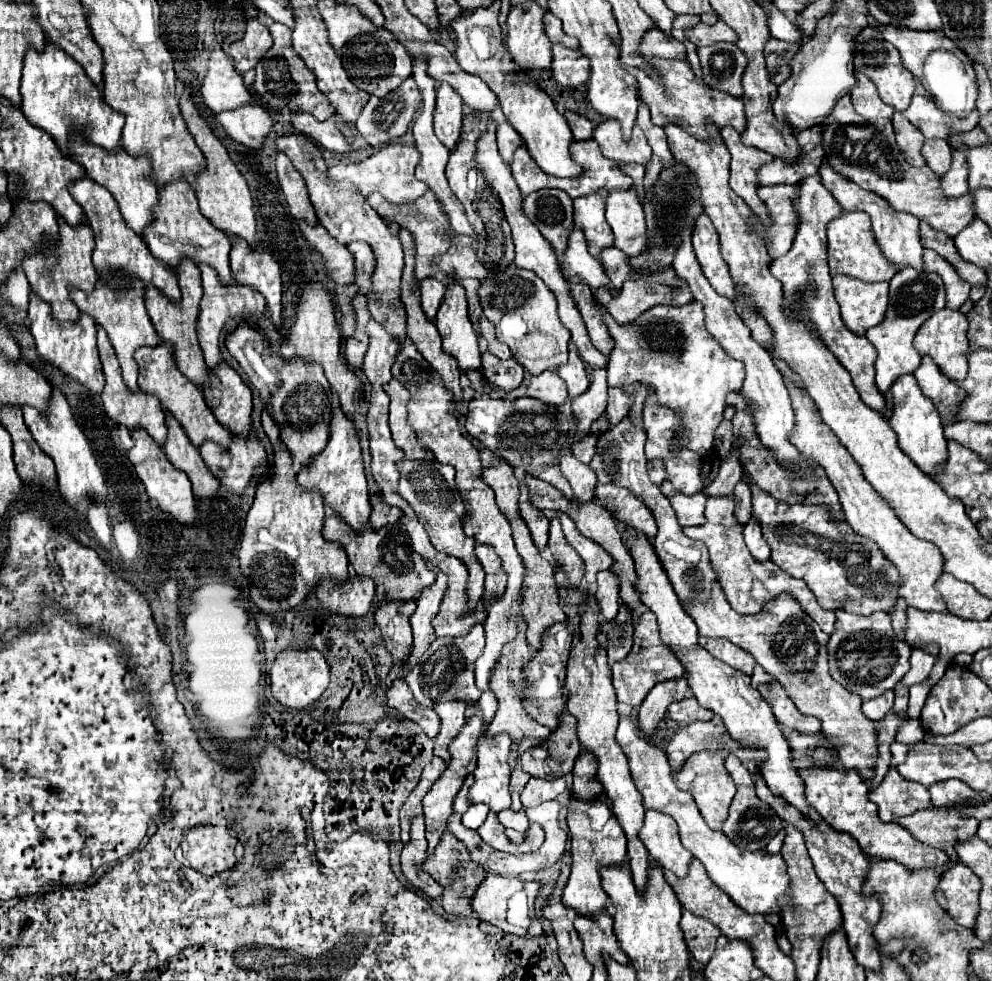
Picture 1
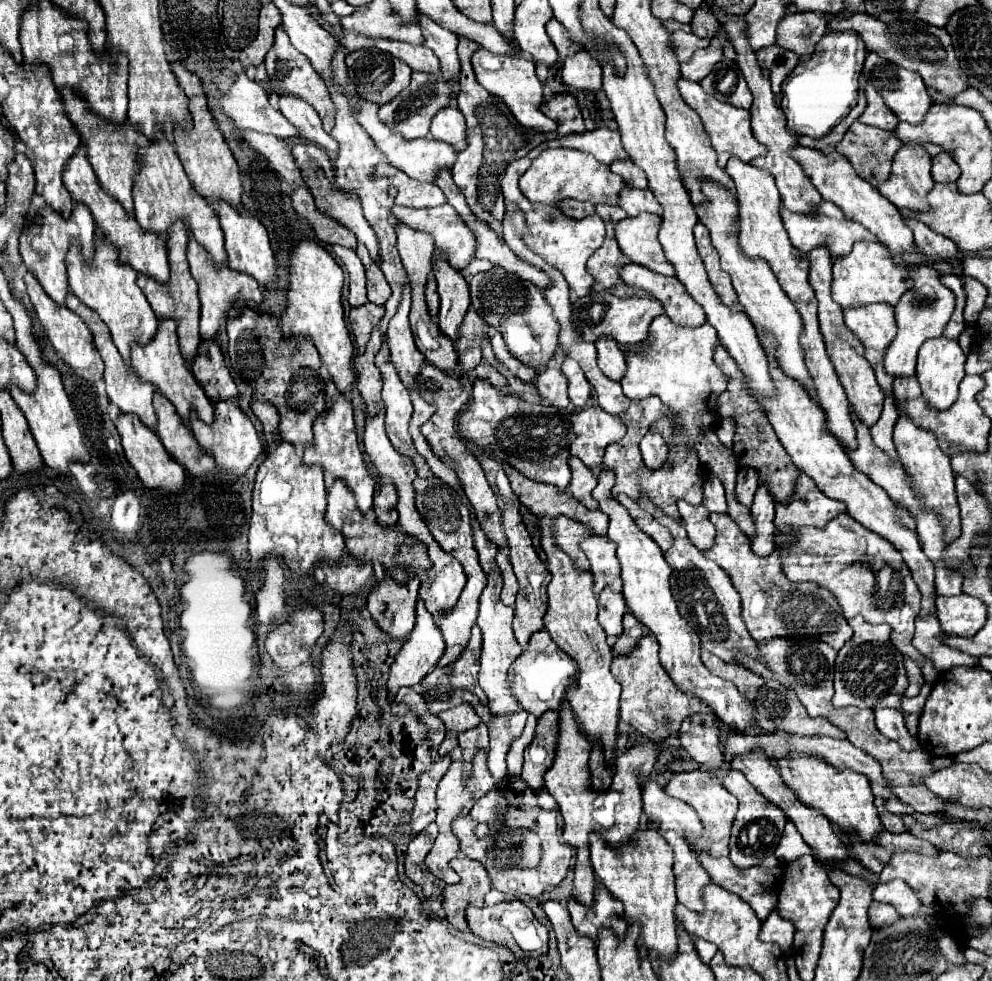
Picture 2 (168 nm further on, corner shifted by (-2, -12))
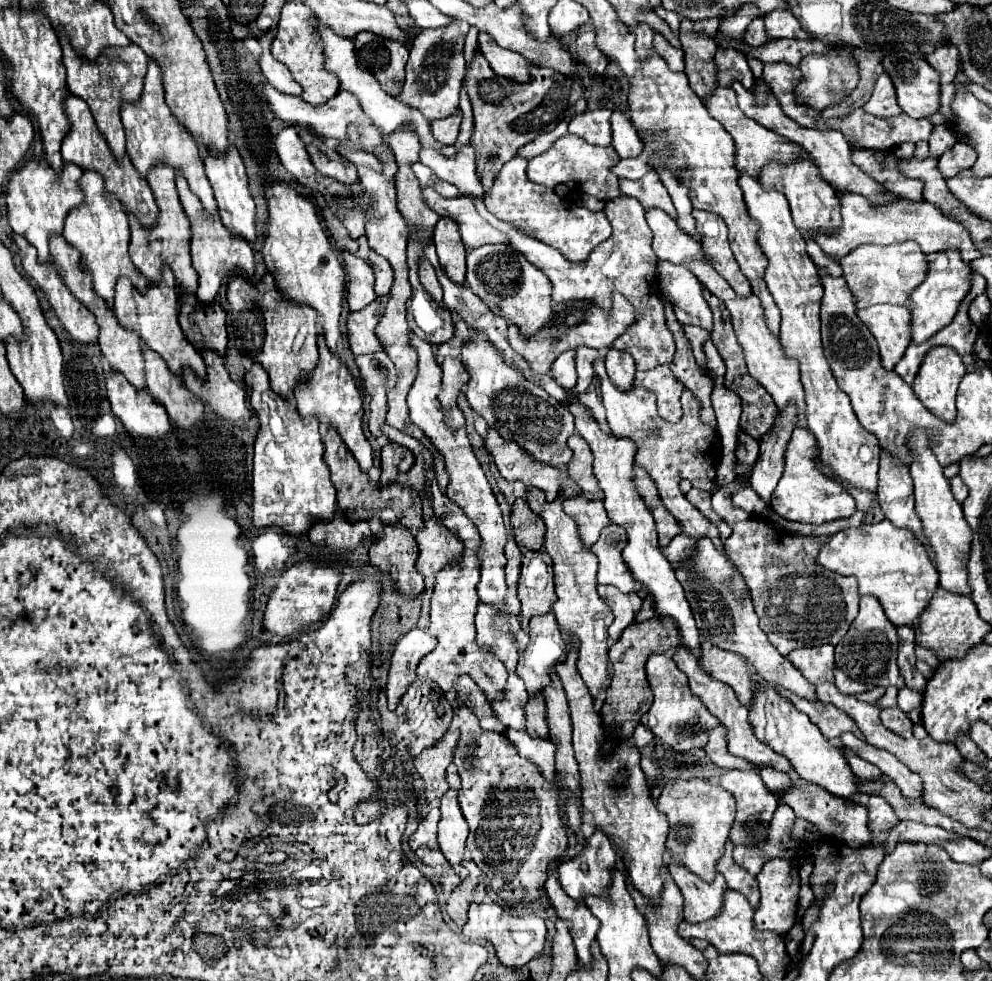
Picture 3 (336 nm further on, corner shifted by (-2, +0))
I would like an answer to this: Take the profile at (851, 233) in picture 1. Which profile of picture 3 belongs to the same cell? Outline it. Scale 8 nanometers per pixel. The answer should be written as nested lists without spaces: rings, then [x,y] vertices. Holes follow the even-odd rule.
[[[914,241],[894,243],[894,245],[860,245],[850,251],[840,261],[842,277],[848,283],[856,299],[858,309],[866,309],[874,303],[892,303],[892,305],[910,305],[908,295],[926,275],[926,255]]]

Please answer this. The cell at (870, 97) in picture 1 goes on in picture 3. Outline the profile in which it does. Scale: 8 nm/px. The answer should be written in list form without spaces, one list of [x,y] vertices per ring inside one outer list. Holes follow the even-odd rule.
[[[882,73],[876,81],[874,93],[870,97],[870,101],[862,107],[866,113],[876,115],[876,117],[894,117],[898,113],[902,113],[902,109],[898,107],[896,101],[896,91],[894,85],[890,81],[890,77],[886,73]]]

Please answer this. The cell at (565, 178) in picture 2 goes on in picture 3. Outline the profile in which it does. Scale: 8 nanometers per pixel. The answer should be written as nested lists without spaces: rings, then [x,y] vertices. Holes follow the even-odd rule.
[[[564,135],[548,151],[544,151],[538,157],[528,161],[526,175],[532,183],[538,183],[538,185],[544,185],[550,189],[564,183],[570,189],[580,187],[580,191],[584,191],[600,201],[610,201],[620,195],[618,177],[612,173],[612,165],[616,165],[618,161],[620,159],[612,147],[594,147],[594,145],[586,143],[584,139],[578,139],[574,135]]]

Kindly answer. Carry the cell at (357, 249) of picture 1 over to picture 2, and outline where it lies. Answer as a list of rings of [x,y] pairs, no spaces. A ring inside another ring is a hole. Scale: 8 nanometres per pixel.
[[[358,245],[356,253],[358,253],[358,257],[360,257],[362,265],[366,267],[368,299],[370,299],[372,303],[376,303],[376,305],[384,305],[384,303],[388,301],[390,293],[392,293],[392,291],[390,291],[390,285],[388,285],[388,281],[386,281],[386,277],[384,277],[384,273],[382,273],[382,271],[380,271],[380,267],[374,263],[374,259],[370,259],[370,255],[368,255],[366,247]]]

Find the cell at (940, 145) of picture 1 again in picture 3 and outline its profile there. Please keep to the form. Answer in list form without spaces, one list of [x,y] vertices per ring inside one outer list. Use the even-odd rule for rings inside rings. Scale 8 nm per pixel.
[[[956,143],[952,149],[944,151],[944,155],[938,159],[938,169],[948,179],[948,177],[958,175],[962,169],[972,167],[974,159],[976,159],[976,155],[974,155],[970,145]]]

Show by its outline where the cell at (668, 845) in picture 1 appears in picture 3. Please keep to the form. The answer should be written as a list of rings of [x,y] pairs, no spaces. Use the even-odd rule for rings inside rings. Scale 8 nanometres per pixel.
[[[670,861],[668,873],[682,891],[686,921],[700,923],[714,917],[720,911],[722,891],[726,889],[726,881],[722,875],[716,875],[712,883],[706,883],[678,861]]]

